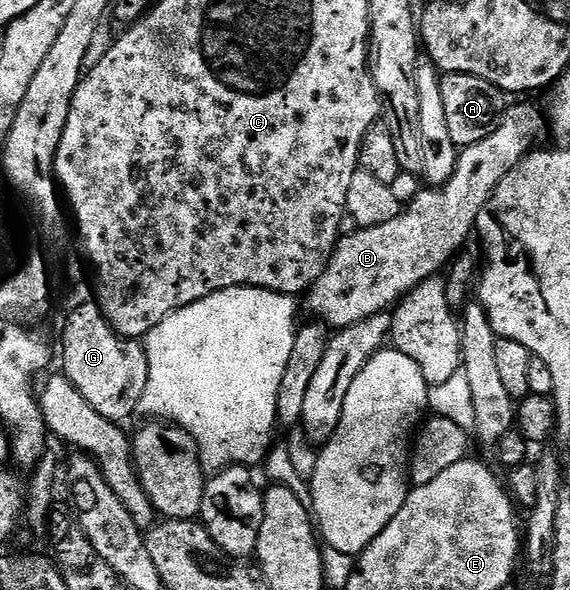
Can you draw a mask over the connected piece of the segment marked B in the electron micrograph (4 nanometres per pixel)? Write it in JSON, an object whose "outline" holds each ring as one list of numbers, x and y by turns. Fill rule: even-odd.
{"outline":[[510,103,491,135,483,138,483,142,475,142,458,151,457,165,448,182,440,187,422,187,422,192,415,193,413,201,406,203,395,218,379,226,357,228,350,236,342,235,308,290,309,312,313,315,310,317,324,322,330,329,340,330,363,322,376,312,392,309,412,288,434,279,440,273,437,271,443,266,445,268,466,247,465,239,474,235,479,214,487,206,495,186,499,186,499,182,519,166,523,157,529,155,534,147,533,139,541,132,541,124,543,128,542,109,540,112,533,104]]}

